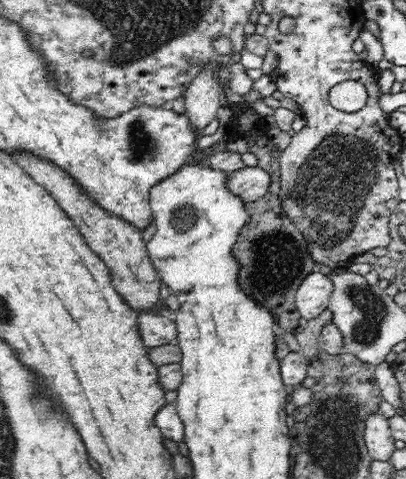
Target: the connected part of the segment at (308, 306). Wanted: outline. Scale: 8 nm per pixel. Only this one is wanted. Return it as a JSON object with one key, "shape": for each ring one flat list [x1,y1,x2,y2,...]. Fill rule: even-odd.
{"shape":[[316,271,302,281,295,297,296,310,309,321,328,309,333,282,323,273]]}

